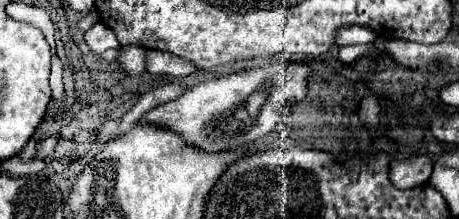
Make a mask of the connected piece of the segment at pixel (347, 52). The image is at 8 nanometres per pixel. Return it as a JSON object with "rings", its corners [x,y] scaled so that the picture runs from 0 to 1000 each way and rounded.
{"rings":[[[747,210],[747,219],[739,219],[739,265],[752,292],[769,292],[795,228],[800,228],[795,210]]]}

